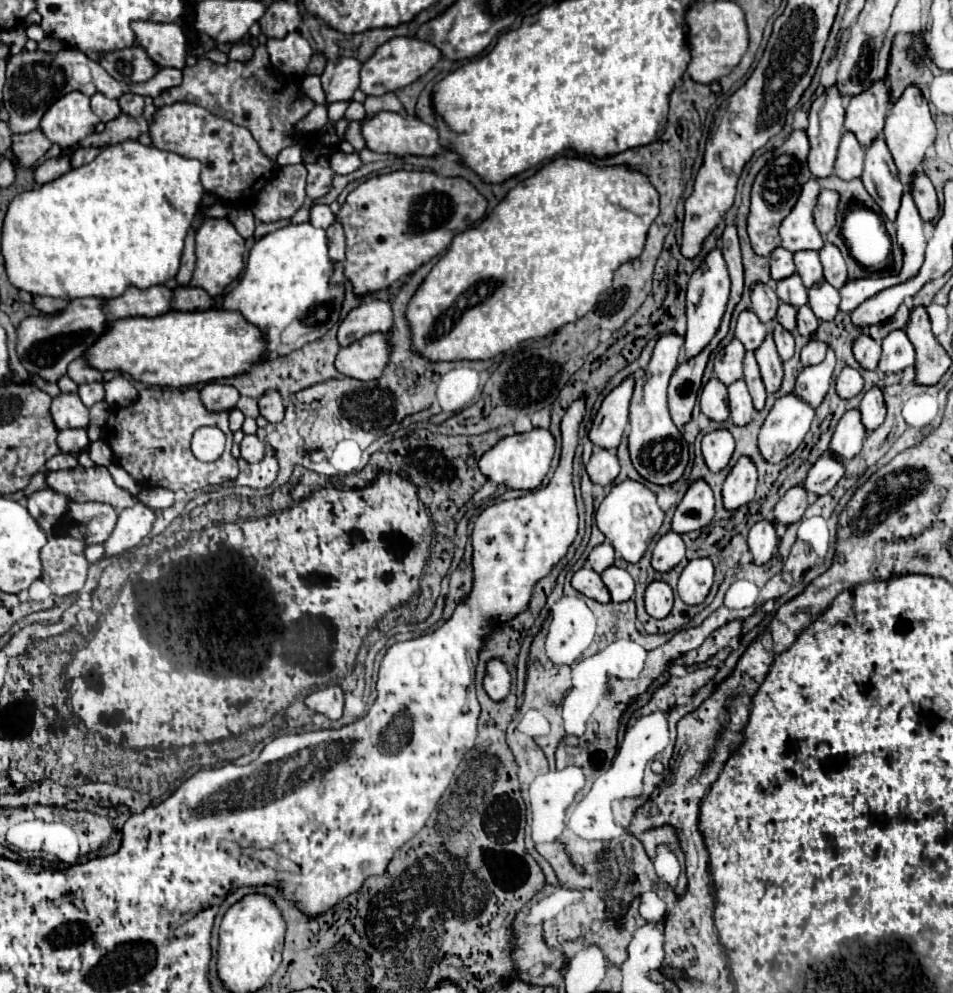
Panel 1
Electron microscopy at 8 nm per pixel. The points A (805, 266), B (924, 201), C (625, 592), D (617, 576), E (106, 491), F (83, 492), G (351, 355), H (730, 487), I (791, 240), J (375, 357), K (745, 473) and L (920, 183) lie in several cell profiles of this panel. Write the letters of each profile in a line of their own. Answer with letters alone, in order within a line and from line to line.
A
B L
C D
E F
G J
H K
I

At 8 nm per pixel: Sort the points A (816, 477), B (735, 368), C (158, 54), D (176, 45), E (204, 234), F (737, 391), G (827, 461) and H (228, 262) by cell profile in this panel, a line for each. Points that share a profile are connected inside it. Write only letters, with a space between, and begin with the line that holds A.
A G
B
C D
E H
F

